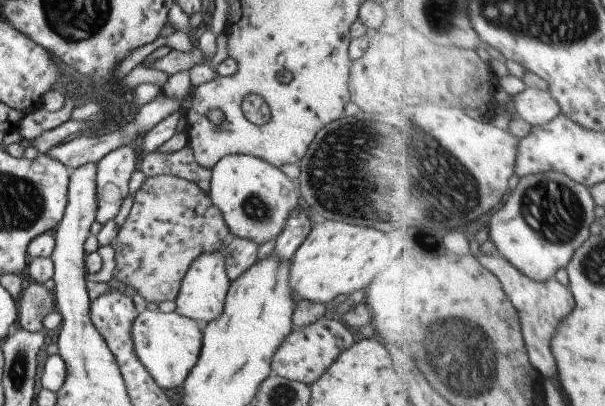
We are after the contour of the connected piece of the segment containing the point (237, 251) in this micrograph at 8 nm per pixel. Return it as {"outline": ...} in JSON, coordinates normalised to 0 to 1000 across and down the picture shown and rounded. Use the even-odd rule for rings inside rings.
{"outline":[[[385,581],[380,601],[375,601],[367,621],[374,648],[374,675],[380,695],[397,685],[397,675],[403,675],[420,645],[425,645],[426,611],[430,601],[423,601],[420,591]]]}

